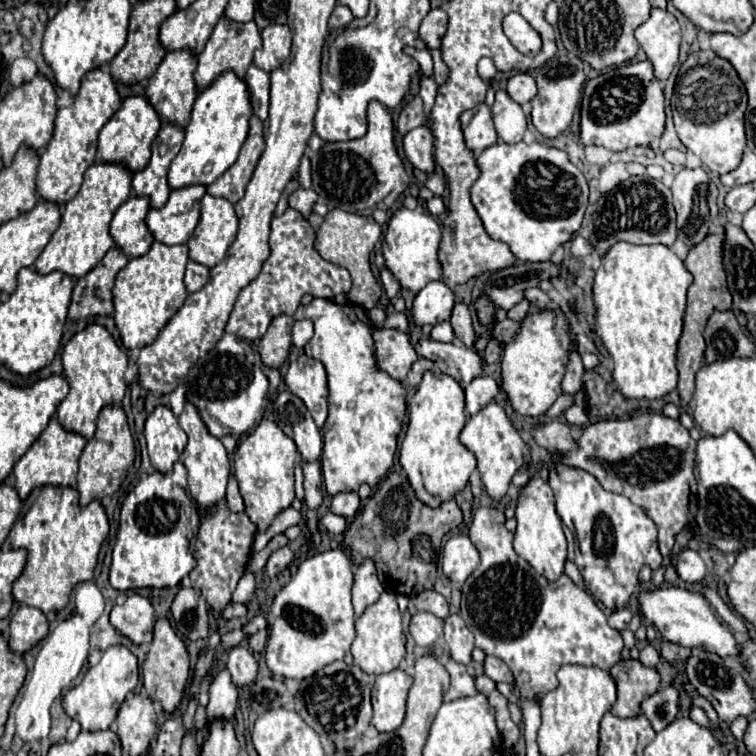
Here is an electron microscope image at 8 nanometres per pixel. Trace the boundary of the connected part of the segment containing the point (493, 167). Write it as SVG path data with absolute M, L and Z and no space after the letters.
M495 142L477 156L481 170L471 186L471 202L493 240L505 242L523 262L545 262L579 230L588 205L589 186L563 150L539 142Z

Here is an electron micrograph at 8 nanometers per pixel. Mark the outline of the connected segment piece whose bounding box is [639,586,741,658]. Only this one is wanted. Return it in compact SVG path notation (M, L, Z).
M661 586L649 592L639 594L639 610L647 622L651 622L665 640L685 646L685 648L705 648L707 652L713 652L721 658L737 658L739 646L729 630L729 626L713 612L711 604L705 600L701 592L691 592L691 590L681 590L677 586Z

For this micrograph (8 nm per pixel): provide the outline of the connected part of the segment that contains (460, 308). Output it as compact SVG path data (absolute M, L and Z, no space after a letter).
M455 304L453 314L451 314L451 328L455 332L455 336L467 346L471 348L475 344L475 332L473 332L473 320L469 314L469 308L465 304Z

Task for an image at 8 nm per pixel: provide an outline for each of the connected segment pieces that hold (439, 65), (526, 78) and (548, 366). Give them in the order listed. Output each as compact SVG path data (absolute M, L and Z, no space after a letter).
M435 50L435 52L431 52L431 56L433 56L433 62L435 62L435 72L433 72L433 76L435 76L437 84L443 84L443 80L447 78L447 66L443 64L441 52Z
M519 72L519 74L513 74L509 80L507 80L507 94L511 96L511 100L515 100L517 104L527 104L537 92L537 86L535 86L535 80L531 74L527 72Z
M537 312L529 314L515 340L505 344L501 356L503 388L515 412L521 416L541 416L561 396L561 380L567 366L567 352L575 340L565 312Z

